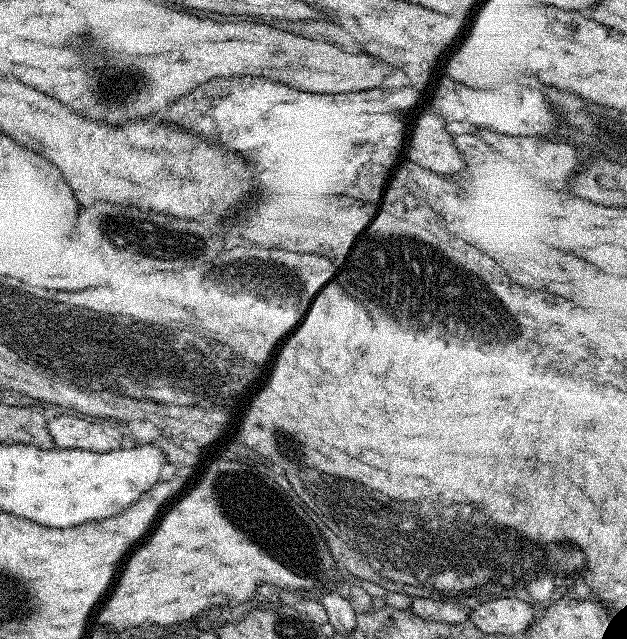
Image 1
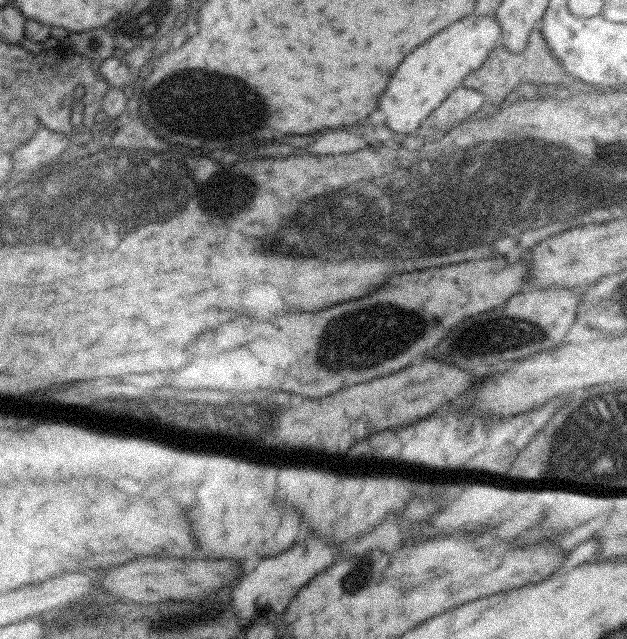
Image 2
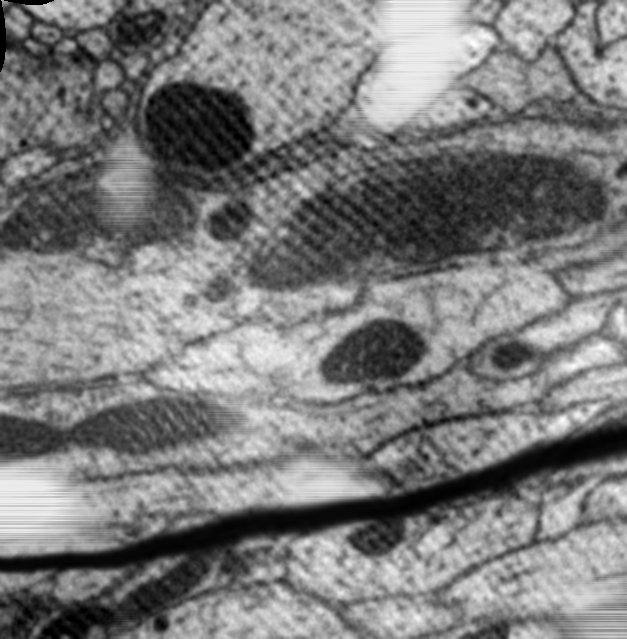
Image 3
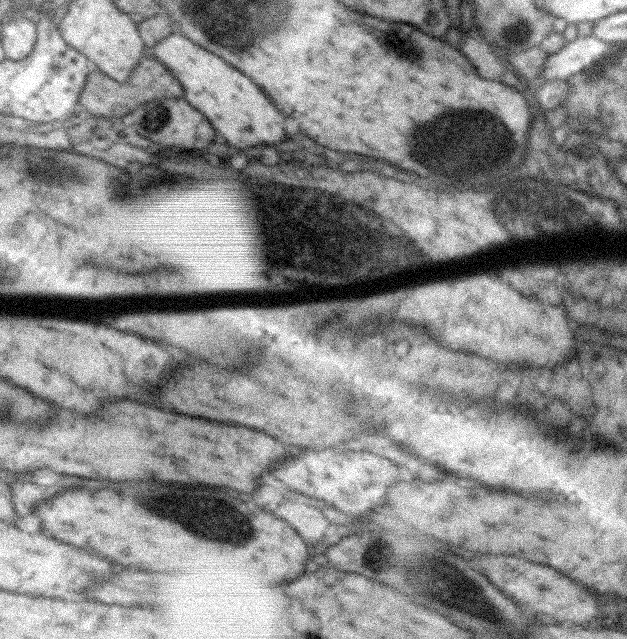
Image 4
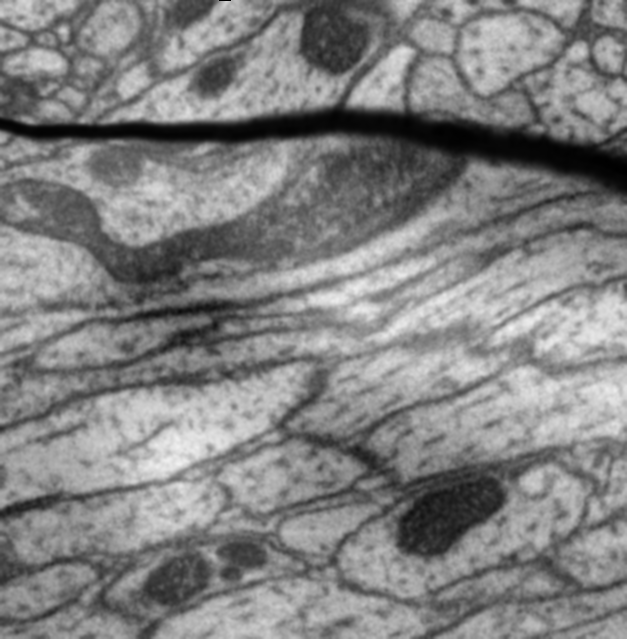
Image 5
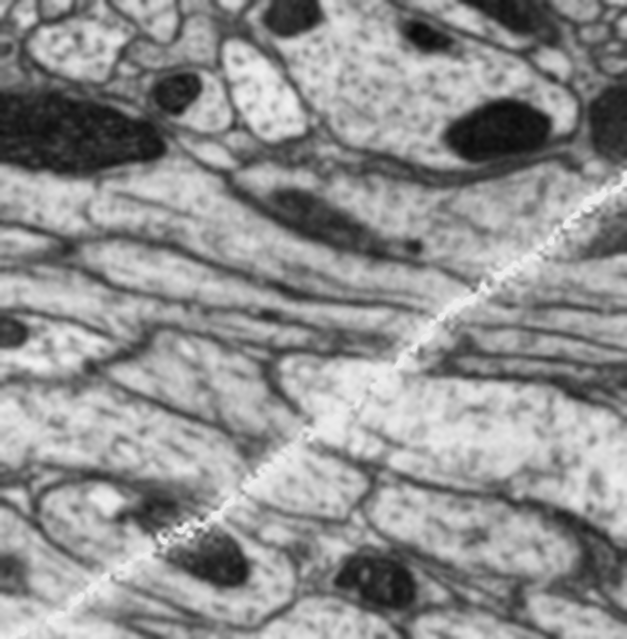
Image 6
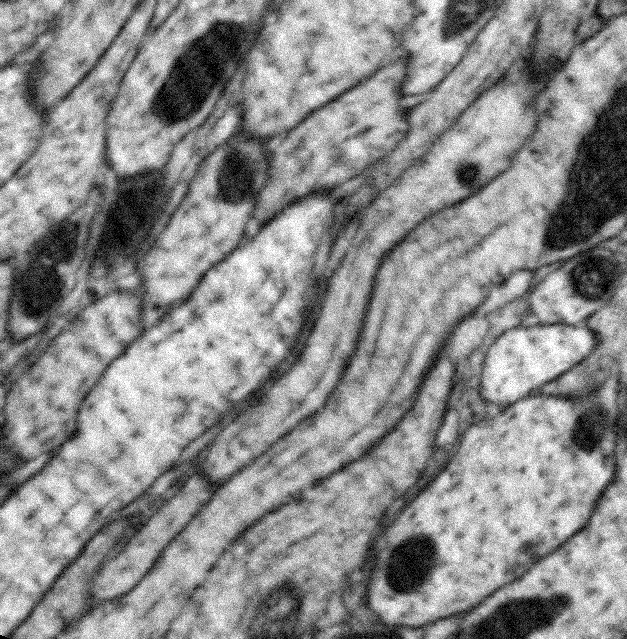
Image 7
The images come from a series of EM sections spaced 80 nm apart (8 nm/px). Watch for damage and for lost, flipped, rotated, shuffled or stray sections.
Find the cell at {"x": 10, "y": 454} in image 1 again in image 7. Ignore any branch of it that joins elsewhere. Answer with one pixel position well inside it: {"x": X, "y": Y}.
{"x": 519, "y": 361}

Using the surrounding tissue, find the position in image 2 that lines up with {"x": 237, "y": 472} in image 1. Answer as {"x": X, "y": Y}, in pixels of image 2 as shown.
{"x": 277, "y": 128}

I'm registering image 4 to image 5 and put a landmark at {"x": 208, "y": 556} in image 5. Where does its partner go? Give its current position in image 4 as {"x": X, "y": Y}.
{"x": 392, "y": 544}

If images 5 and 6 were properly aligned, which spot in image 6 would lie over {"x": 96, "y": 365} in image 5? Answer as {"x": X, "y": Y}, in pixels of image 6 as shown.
{"x": 515, "y": 361}

